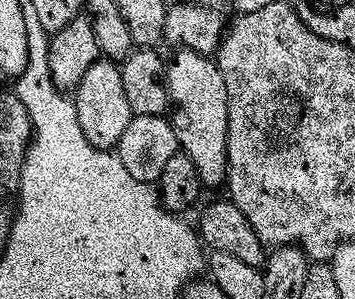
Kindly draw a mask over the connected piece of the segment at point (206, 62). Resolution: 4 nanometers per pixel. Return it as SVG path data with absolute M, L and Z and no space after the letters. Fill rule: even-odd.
M176 49L166 63L167 95L171 98L169 121L179 141L179 150L193 160L204 187L224 185L227 176L227 93L214 57L192 50Z

